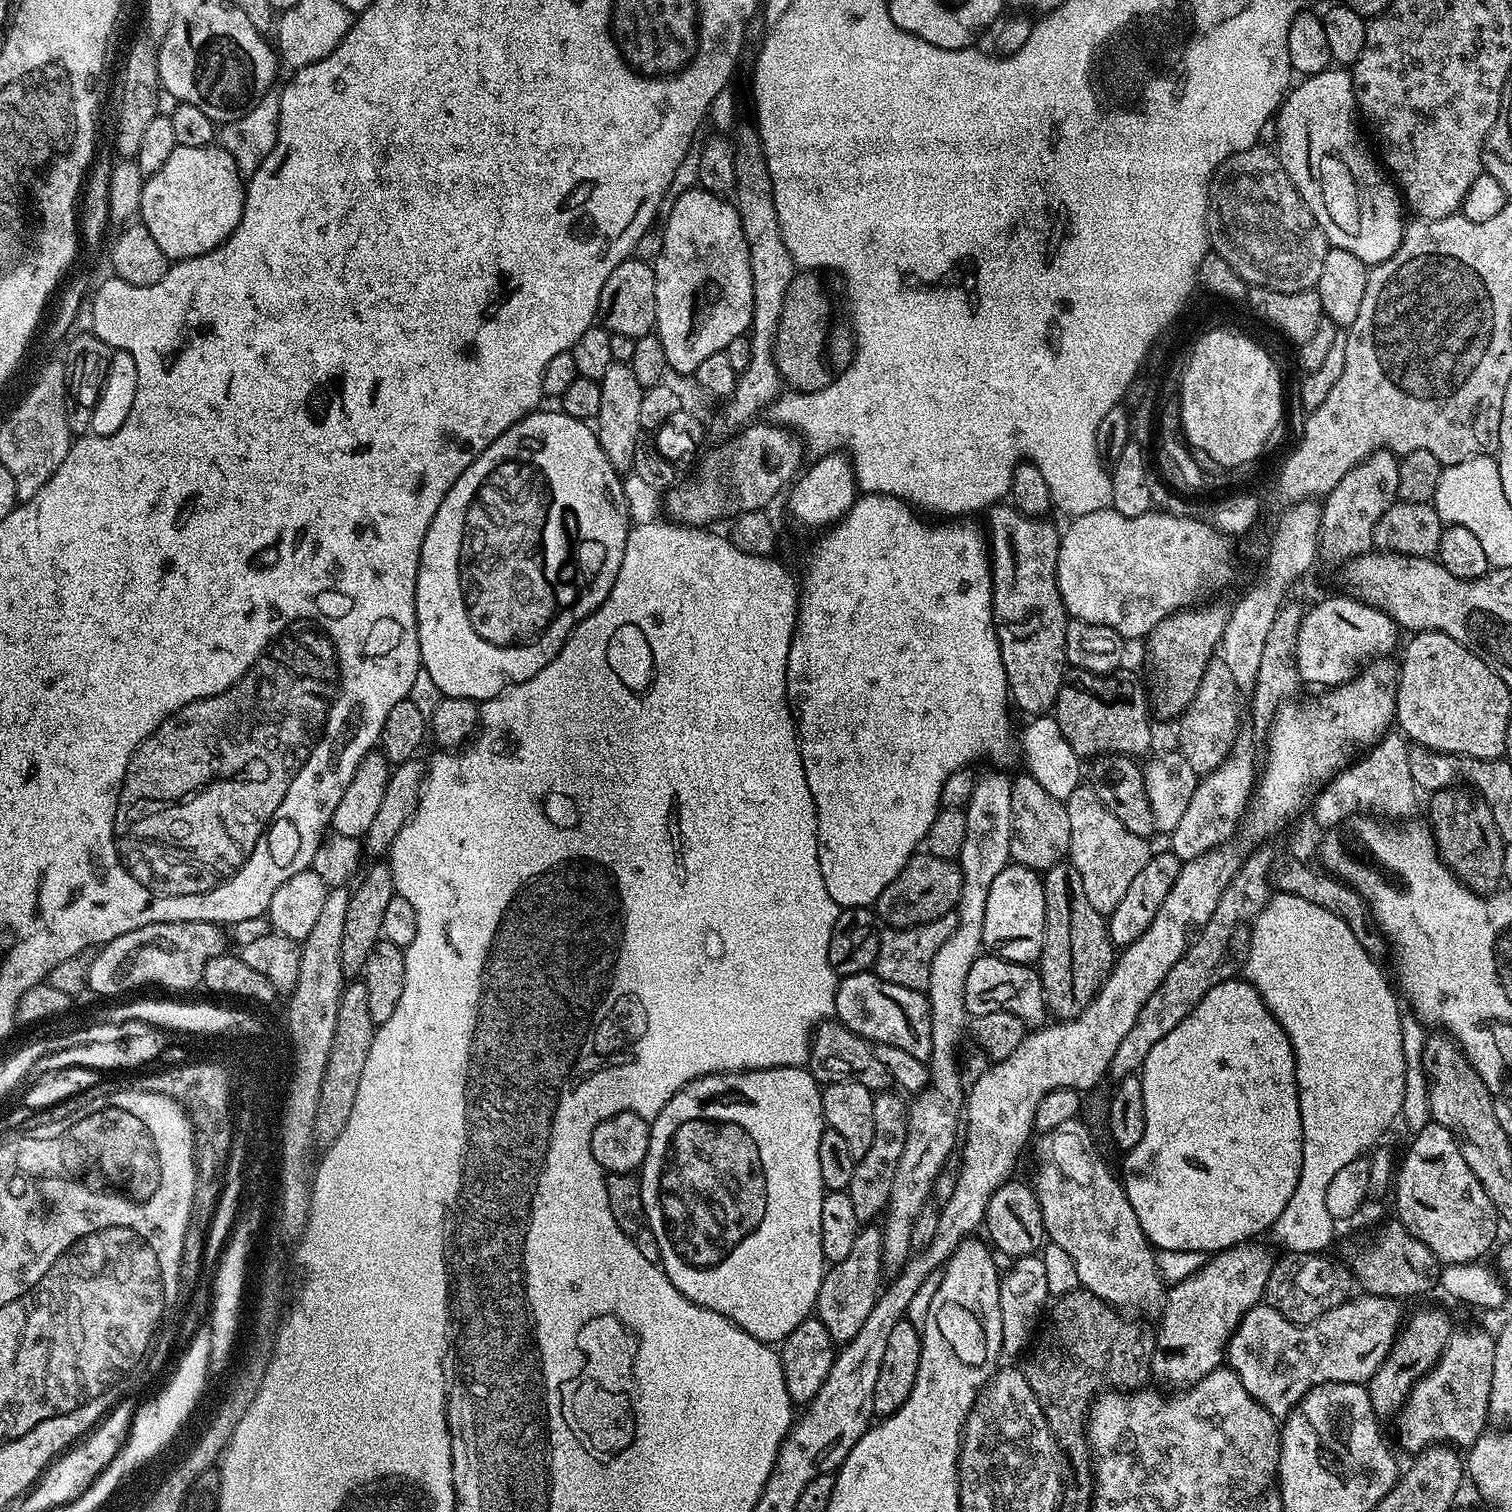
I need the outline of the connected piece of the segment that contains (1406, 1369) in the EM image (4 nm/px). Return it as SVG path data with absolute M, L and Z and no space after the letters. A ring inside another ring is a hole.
M1420 1308L1403 1321L1391 1350L1366 1382L1368 1397L1377 1417L1385 1418L1399 1412L1415 1384L1438 1362L1454 1331L1454 1324L1440 1308Z

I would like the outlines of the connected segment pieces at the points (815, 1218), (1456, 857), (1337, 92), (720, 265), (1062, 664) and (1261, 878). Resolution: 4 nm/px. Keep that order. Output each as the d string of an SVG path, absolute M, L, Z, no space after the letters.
M807 1067L759 1068L753 1072L716 1072L713 1076L700 1076L678 1090L666 1106L651 1121L650 1146L644 1159L644 1167L638 1175L642 1186L642 1206L646 1227L658 1238L660 1264L674 1286L690 1302L706 1306L726 1318L730 1318L746 1334L758 1338L764 1344L782 1342L803 1320L813 1315L818 1290L824 1281L826 1261L822 1250L822 1202L826 1189L822 1182L822 1162L818 1160L818 1146L825 1130L824 1097L821 1085Z
M1467 787L1443 788L1431 793L1428 799L1428 820L1432 823L1430 835L1437 845L1448 844L1448 848L1439 849L1440 860L1466 885L1471 892L1491 894L1501 887L1500 879L1504 876L1504 848L1506 841L1500 837L1498 826L1494 822L1494 814L1490 806L1479 792Z
M1332 66L1326 72L1305 76L1299 82L1300 85L1297 83L1285 95L1274 120L1274 148L1280 157L1280 165L1286 170L1290 182L1294 182L1298 194L1302 194L1306 206L1310 206L1310 214L1314 214L1331 247L1350 250L1354 258L1362 258L1362 262L1369 266L1386 262L1386 258L1398 250L1404 237L1406 208L1397 185L1385 175L1374 152L1372 157L1367 142L1360 137L1361 121L1351 75L1343 67Z
M693 186L688 188L672 204L668 212L668 221L662 227L662 250L654 264L656 270L656 285L654 286L654 302L656 303L656 327L654 332L659 336L662 347L665 350L666 362L674 373L688 372L694 374L698 366L710 354L723 352L734 338L745 335L752 326L752 311L754 310L754 278L750 274L750 250L746 246L746 234L742 230L742 218L738 214L735 203L723 196L715 196L713 192L707 192L705 188Z
M1001 502L987 509L986 517L988 516L988 528L986 527L986 536L990 541L990 559L992 562L992 620L996 624L996 637L1000 643L1002 650L1002 662L1006 666L1006 674L1008 675L1008 691L1011 699L1024 712L1029 712L1029 717L1035 718L1051 713L1056 706L1058 698L1058 690L1064 685L1064 677L1066 669L1069 667L1068 659L1066 658L1066 626L1070 619L1068 612L1064 609L1064 603L1060 597L1058 590L1058 578L1056 577L1056 559L1058 558L1058 550L1060 549L1061 529L1055 528L1051 524L1051 519L1041 518L1039 516L1027 516L1019 512L1011 503Z
M1260 846L1255 849L1253 856L1244 856L1238 874L1230 878L1230 886L1222 890L1222 898L1218 898L1218 906L1214 914L1210 914L1210 922L1199 929L1198 935L1189 943L1188 951L1162 978L1162 986L1146 998L1146 1006L1142 1006L1142 1014L1138 1014L1138 1022L1122 1038L1118 1050L1114 1053L1114 1062L1110 1069L1113 1081L1119 1082L1128 1076L1137 1075L1143 1069L1146 1062L1146 1054L1154 1046L1154 1042L1162 1042L1202 998L1214 986L1218 986L1224 980L1233 979L1241 971L1244 957L1248 951L1248 938L1250 925L1256 919L1256 915L1268 904L1269 896L1274 889L1270 883L1274 855L1268 846Z

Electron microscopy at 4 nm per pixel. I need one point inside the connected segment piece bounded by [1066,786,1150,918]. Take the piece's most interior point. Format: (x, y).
(1106, 853)

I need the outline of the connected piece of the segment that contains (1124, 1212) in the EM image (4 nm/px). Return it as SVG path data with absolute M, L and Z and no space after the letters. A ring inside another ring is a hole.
M1079 1119L1062 1122L1043 1133L1039 1137L1040 1141L1035 1141L1034 1187L1042 1206L1042 1222L1047 1239L1062 1246L1070 1254L1080 1279L1079 1287L1083 1291L1093 1292L1121 1314L1131 1314L1136 1318L1159 1317L1164 1311L1166 1281L1158 1270L1157 1249L1146 1238L1138 1222L1138 1214L1134 1214L1134 1206L1130 1206L1130 1198L1126 1198L1123 1183L1118 1179L1117 1173L1115 1176L1108 1169L1108 1164L1100 1157L1087 1126L1080 1123Z

